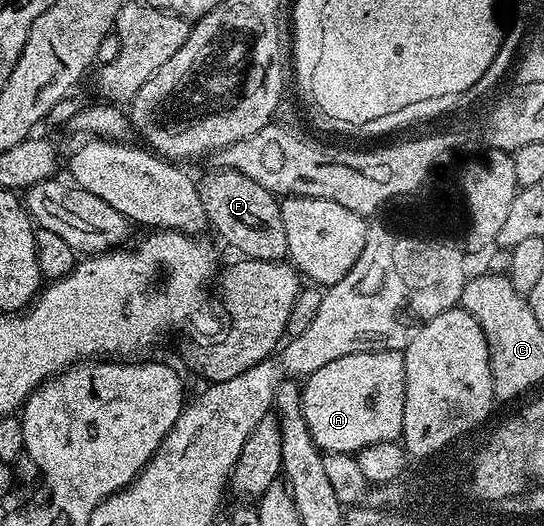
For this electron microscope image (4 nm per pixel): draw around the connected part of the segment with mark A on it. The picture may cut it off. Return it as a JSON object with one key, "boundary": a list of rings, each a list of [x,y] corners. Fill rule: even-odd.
{"boundary":[[[371,350],[330,360],[318,372],[307,375],[300,403],[308,431],[321,451],[355,455],[379,442],[395,442],[404,433],[404,355],[398,350]]]}

